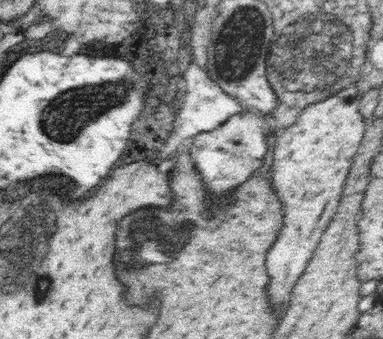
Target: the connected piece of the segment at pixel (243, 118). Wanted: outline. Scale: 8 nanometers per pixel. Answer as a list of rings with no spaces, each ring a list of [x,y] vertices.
[[[242,110],[230,116],[225,123],[210,132],[200,132],[193,137],[190,145],[190,158],[200,179],[206,185],[206,204],[204,215],[211,217],[211,210],[220,203],[231,201],[231,192],[245,180],[256,174],[256,169],[262,166],[262,160],[268,152],[268,134],[264,134],[264,113],[259,110]]]

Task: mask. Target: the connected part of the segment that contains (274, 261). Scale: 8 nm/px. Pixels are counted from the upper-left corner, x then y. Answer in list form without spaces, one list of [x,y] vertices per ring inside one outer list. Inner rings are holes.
[[[352,84],[334,96],[328,96],[326,100],[314,102],[314,104],[304,108],[292,126],[284,126],[284,129],[278,132],[277,138],[272,144],[274,154],[272,154],[269,178],[271,188],[274,189],[275,195],[284,206],[282,228],[276,236],[276,242],[272,244],[272,248],[266,254],[266,272],[270,276],[266,290],[268,290],[268,298],[270,298],[272,308],[280,308],[282,304],[286,304],[286,300],[292,294],[294,284],[304,274],[308,262],[314,256],[314,250],[318,248],[318,242],[322,238],[322,230],[328,226],[326,222],[336,212],[336,206],[340,202],[349,168],[365,133],[366,120],[359,111],[360,106],[361,97],[357,87]]]

